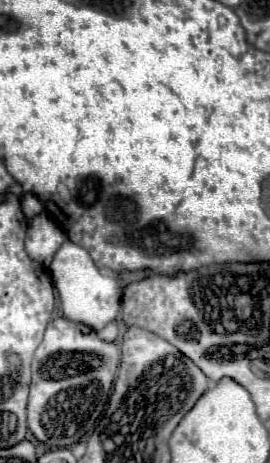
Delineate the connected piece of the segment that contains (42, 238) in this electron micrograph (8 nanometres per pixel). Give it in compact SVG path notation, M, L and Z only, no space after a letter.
M41 213L33 217L29 223L25 251L33 261L41 263L43 267L49 267L53 255L57 253L57 249L65 239L67 239L65 231L55 221L51 221L45 213Z

